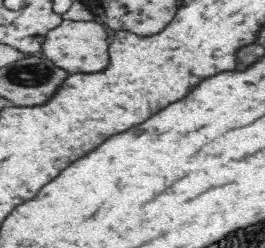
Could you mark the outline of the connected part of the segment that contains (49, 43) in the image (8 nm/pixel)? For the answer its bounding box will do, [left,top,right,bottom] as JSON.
[41,19,109,74]

